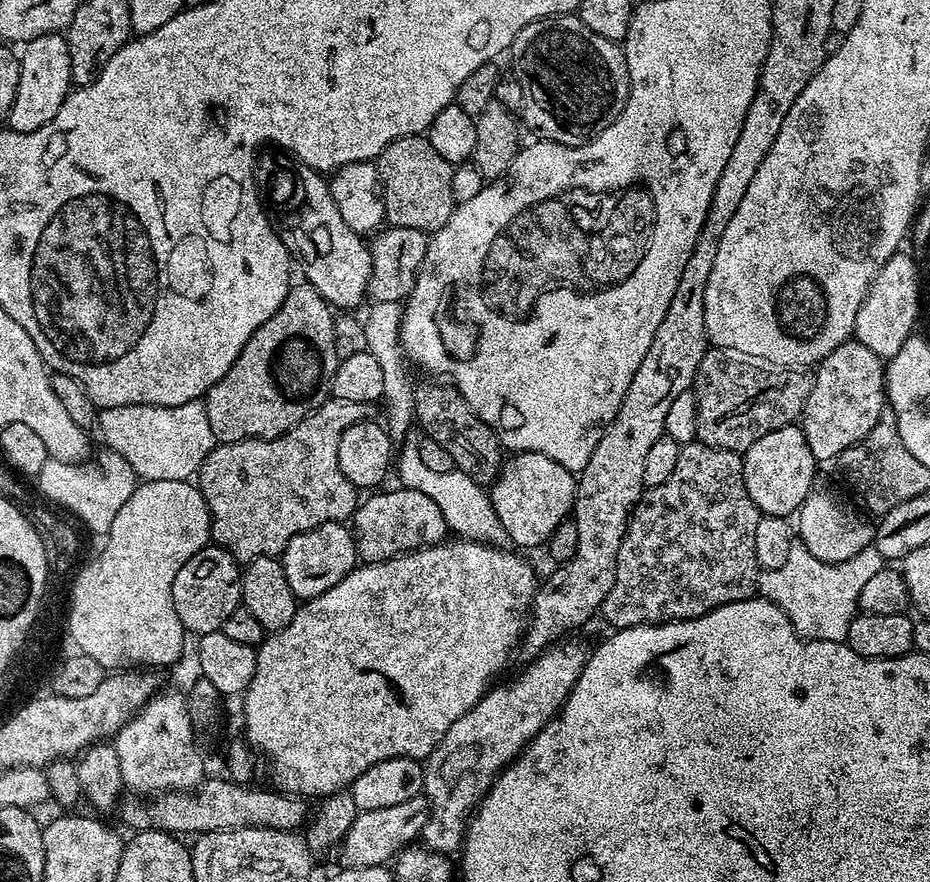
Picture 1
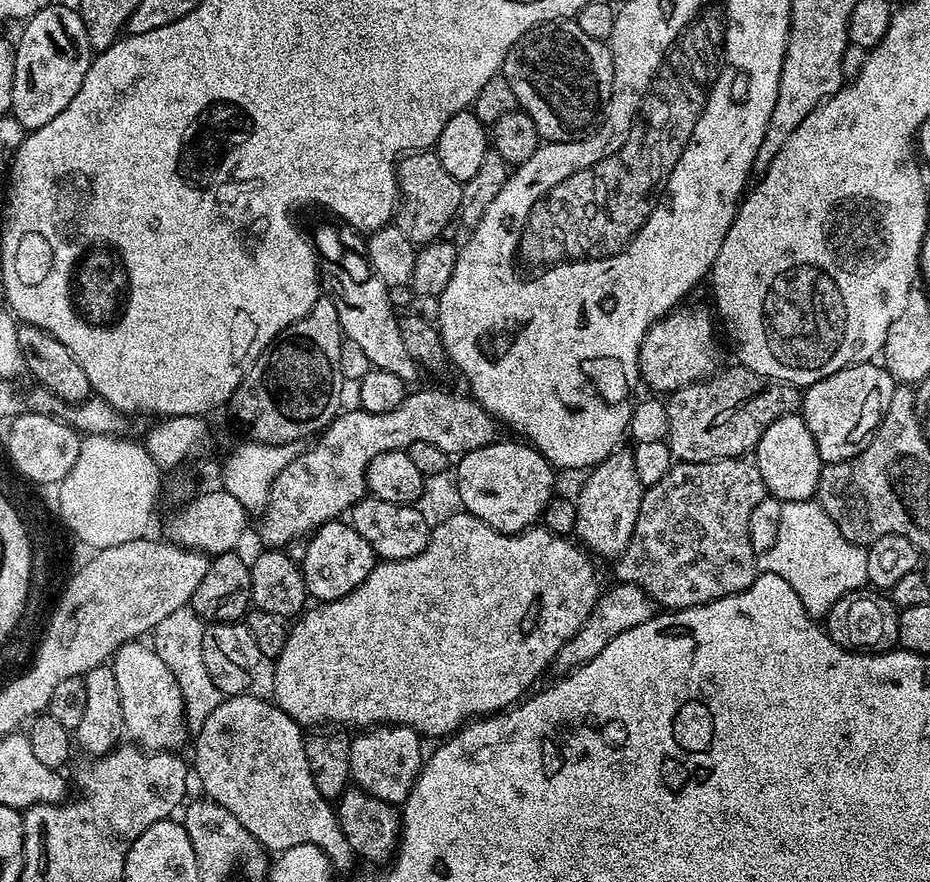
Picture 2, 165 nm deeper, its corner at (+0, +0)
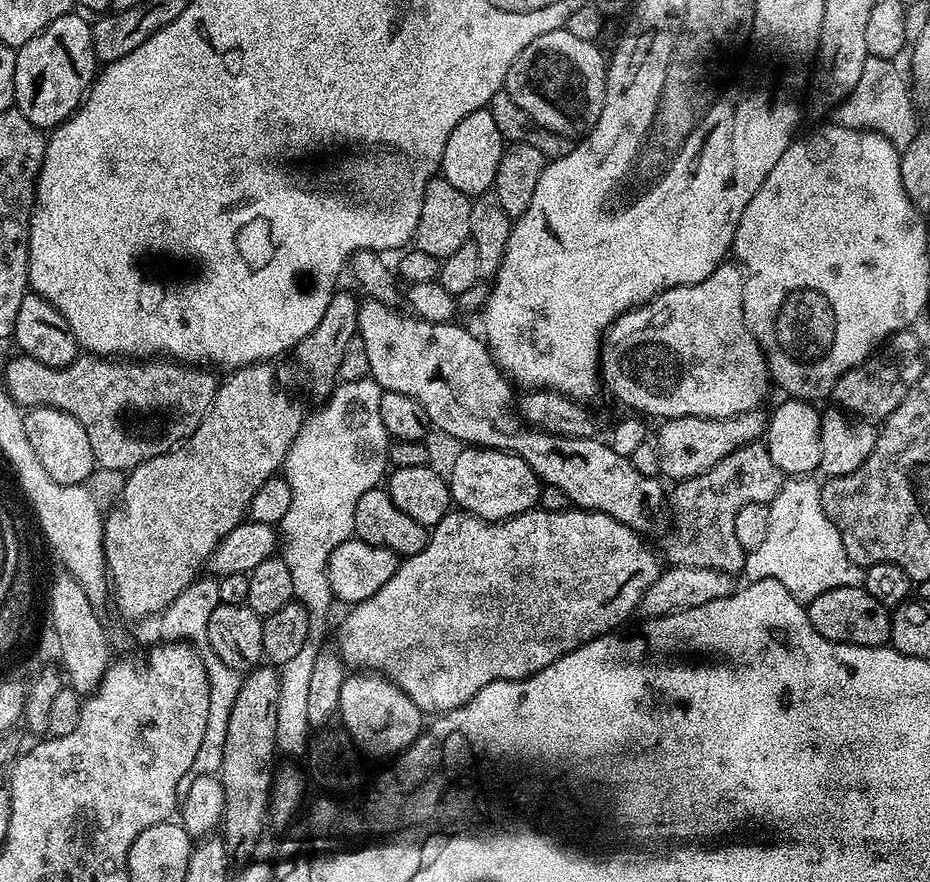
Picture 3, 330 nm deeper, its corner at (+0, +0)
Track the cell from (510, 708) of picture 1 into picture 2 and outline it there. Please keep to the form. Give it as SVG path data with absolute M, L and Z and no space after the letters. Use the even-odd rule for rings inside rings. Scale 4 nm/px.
M616 582L616 585L609 592L607 589L601 595L596 609L586 618L580 631L574 634L572 640L566 642L566 646L562 646L562 650L558 650L554 661L555 671L558 670L557 673L567 674L572 669L598 658L598 654L602 654L602 650L606 650L606 646L610 646L610 642L614 642L614 638L618 638L618 634L622 634L634 626L642 626L642 622L657 615L657 612L657 605L652 603L652 599L641 588L633 584Z

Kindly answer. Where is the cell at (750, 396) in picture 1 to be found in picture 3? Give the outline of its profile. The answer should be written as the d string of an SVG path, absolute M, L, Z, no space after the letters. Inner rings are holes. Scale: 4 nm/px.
M757 410L754 412L743 412L737 416L731 416L730 418L698 418L697 416L683 416L682 418L674 418L673 420L663 421L659 426L660 429L655 429L654 432L654 443L656 449L658 450L658 466L660 467L660 476L663 477L665 481L672 480L671 482L679 482L681 480L689 480L695 476L701 476L703 472L708 472L712 467L718 462L722 462L722 458L726 458L726 454L730 454L734 450L738 450L742 446L747 444L757 443L765 435L767 426L768 426L768 416L763 413L763 411Z

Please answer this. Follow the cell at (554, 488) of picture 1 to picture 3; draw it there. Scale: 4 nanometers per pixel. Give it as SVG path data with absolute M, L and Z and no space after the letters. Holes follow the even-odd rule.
M468 446L452 460L452 473L447 473L448 491L452 493L452 502L457 509L480 516L484 520L499 522L511 520L513 516L521 516L523 512L531 512L540 503L542 481L530 470L530 466L513 452L502 452L498 448L478 448Z

